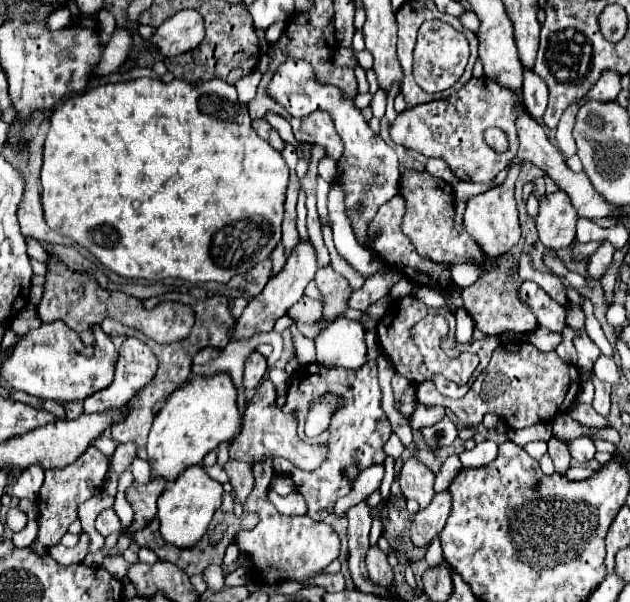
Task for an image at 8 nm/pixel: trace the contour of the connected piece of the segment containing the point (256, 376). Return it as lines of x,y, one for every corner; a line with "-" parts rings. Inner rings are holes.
254,350
246,358
246,364
244,364
244,388
256,388
262,382
262,378
266,376
266,372
268,372
266,358

